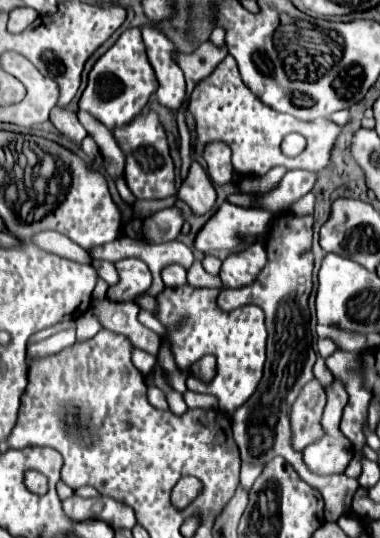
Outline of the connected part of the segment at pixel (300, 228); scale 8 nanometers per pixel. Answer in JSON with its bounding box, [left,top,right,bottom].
[217,216,359,522]

